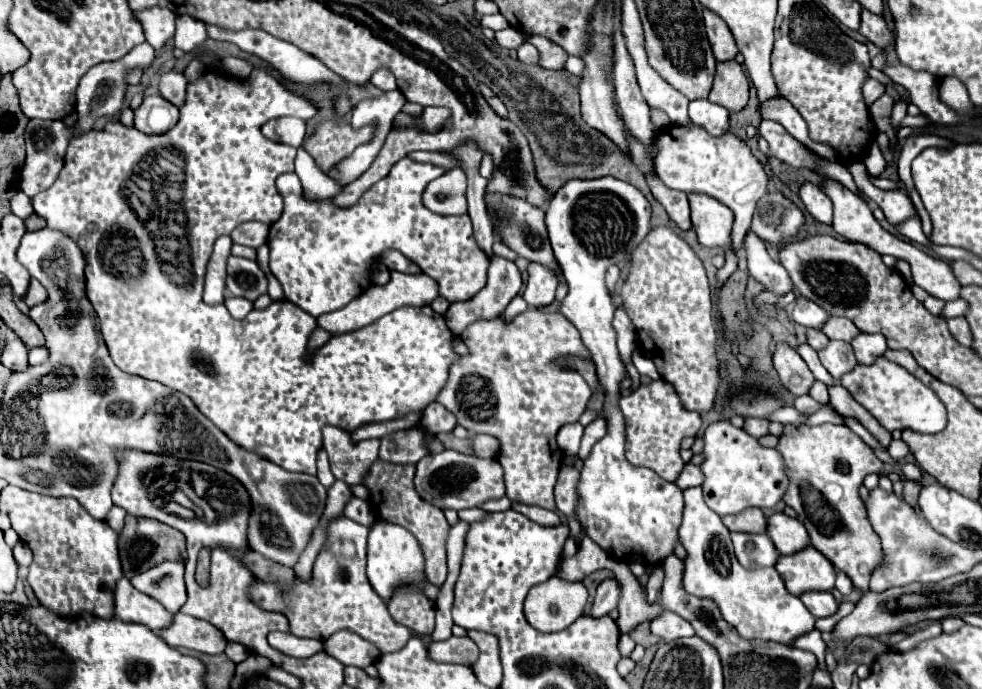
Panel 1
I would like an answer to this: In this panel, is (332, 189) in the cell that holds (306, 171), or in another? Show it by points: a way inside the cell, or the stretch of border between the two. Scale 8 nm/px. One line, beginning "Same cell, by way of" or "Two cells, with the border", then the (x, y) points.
Same cell, by way of (319, 182)

